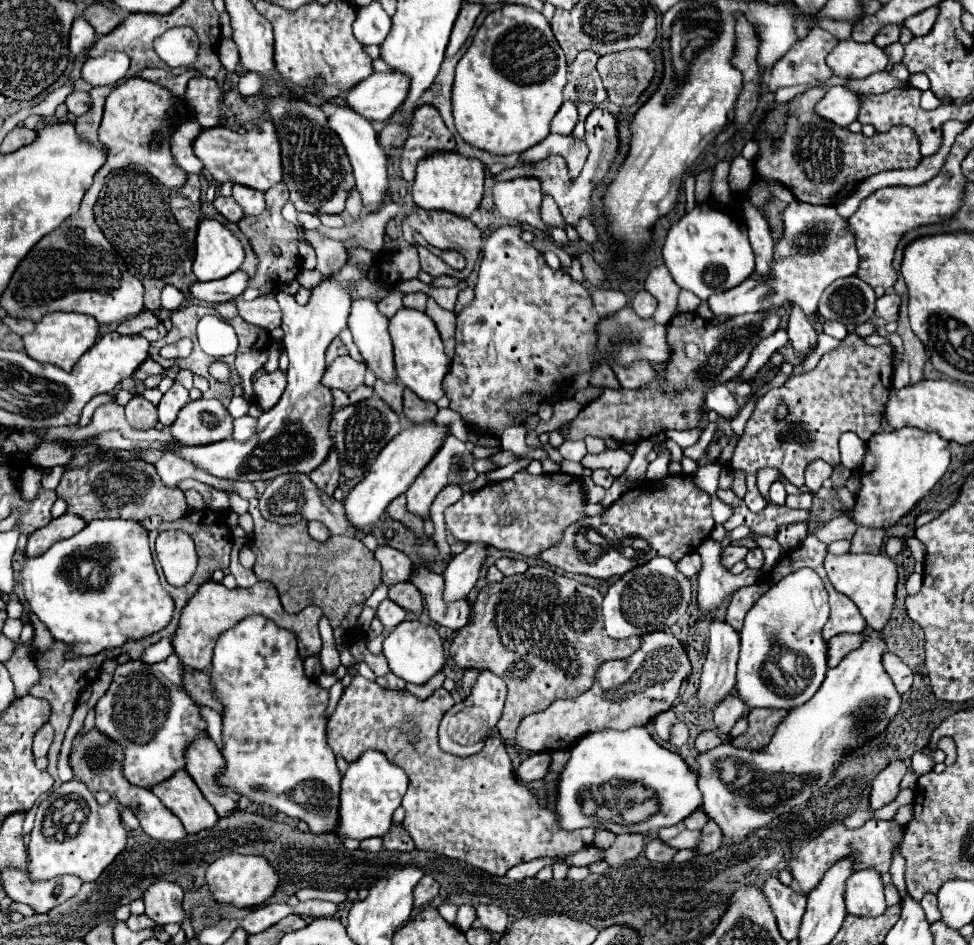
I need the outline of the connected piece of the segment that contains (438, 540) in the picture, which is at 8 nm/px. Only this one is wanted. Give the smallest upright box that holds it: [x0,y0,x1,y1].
[431,485,463,565]

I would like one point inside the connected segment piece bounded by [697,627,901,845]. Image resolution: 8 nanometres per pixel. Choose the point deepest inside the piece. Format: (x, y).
(859, 684)

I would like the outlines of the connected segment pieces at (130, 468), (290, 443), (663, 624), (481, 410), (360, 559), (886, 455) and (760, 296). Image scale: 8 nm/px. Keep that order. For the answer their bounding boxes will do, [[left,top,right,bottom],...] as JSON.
[[57,459,187,523],[137,245,377,481],[603,557,691,639],[443,225,599,437],[249,499,381,627],[855,427,951,527],[707,199,859,317]]

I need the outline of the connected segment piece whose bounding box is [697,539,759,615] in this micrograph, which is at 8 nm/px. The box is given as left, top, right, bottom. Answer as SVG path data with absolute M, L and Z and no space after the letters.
M705 539L697 549L703 559L703 569L697 577L697 603L703 615L717 611L743 585L753 585L759 581L759 571L743 571L743 575L733 575L727 571L719 563L719 549L723 549L723 545L713 539Z

